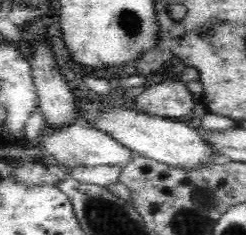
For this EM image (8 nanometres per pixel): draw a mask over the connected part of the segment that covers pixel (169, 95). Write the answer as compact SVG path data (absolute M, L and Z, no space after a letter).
M166 77L163 83L147 87L135 98L139 111L152 116L180 120L193 112L196 103L187 89L187 83L177 77Z

